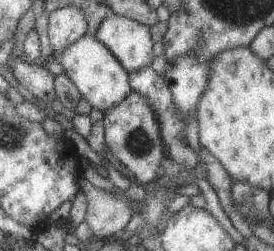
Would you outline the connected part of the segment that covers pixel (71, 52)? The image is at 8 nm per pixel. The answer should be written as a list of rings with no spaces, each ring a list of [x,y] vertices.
[[[90,31],[72,46],[67,47],[59,54],[55,53],[55,58],[62,65],[64,73],[68,74],[78,86],[88,103],[103,113],[111,107],[116,107],[134,90],[130,83],[129,71],[126,71],[121,60]]]

